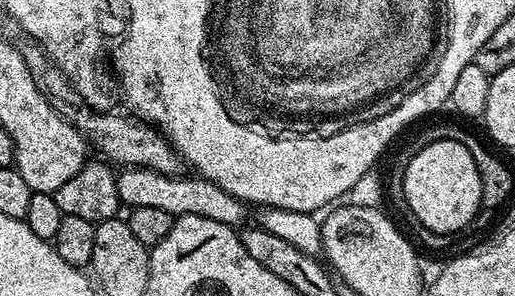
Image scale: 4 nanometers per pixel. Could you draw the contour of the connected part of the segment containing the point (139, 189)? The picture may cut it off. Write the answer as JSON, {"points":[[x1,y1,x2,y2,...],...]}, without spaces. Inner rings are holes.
{"points":[[123,167,117,173,117,177,118,198,127,209,153,206,160,210,168,210,168,214,175,218,196,214,200,218,212,218,212,222,231,226,242,226,247,223,246,211,248,208,243,201,228,194,219,184,213,184,210,180,205,180,204,177,197,174,168,176,156,174,156,170,147,168]]}

